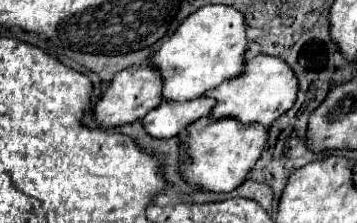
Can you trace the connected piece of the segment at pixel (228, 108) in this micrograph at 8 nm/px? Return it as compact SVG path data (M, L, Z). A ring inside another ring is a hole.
M258 54L252 60L244 62L244 70L236 78L230 78L220 86L216 86L214 90L208 90L206 96L216 100L216 106L210 112L212 118L230 116L230 118L238 118L242 124L258 122L268 128L280 114L292 108L296 100L296 92L298 92L298 80L292 74L290 66L286 66L282 58Z

